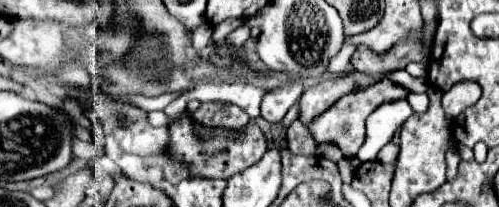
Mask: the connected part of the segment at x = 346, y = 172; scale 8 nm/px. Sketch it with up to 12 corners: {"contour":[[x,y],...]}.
{"contour":[[351,160],[337,163],[342,181],[350,185],[354,176]]}

